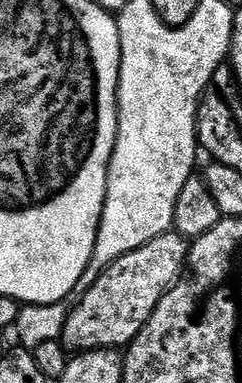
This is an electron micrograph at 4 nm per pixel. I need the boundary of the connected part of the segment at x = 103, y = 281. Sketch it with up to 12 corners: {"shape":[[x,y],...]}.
{"shape":[[176,232],[115,260],[70,309],[69,352],[128,347],[181,274]]}

